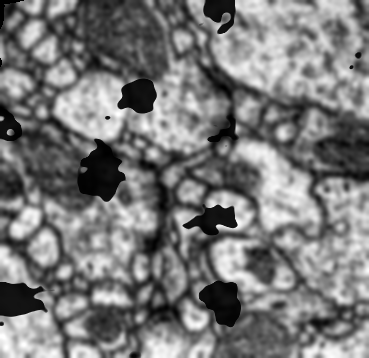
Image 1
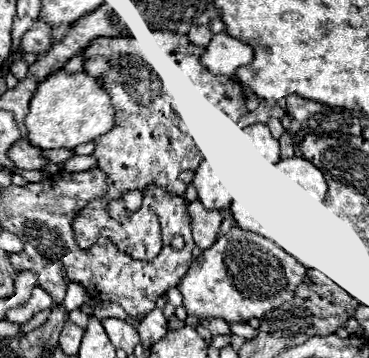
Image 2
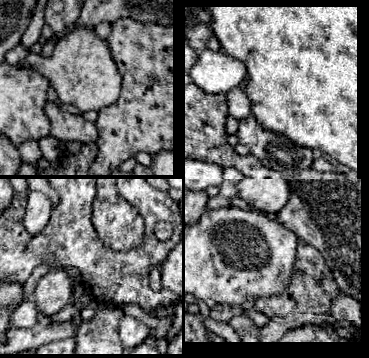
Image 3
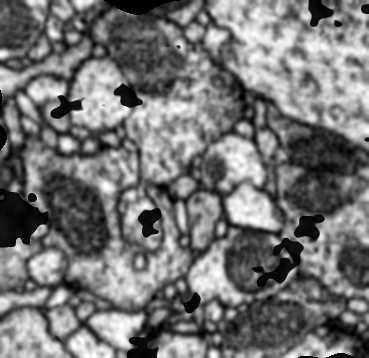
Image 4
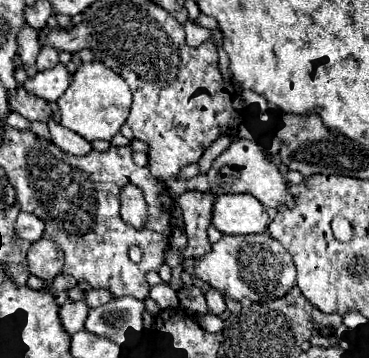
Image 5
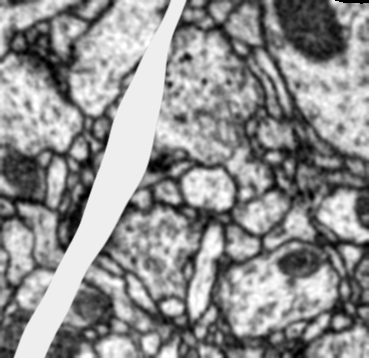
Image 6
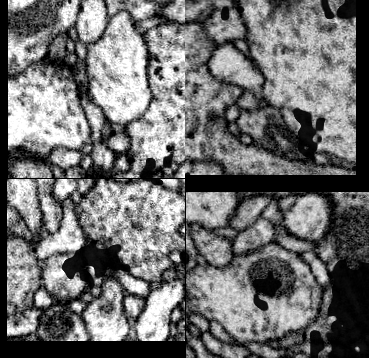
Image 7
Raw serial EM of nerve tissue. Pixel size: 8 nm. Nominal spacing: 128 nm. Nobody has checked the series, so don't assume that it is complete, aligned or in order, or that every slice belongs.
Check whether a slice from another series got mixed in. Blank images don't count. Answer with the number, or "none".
none

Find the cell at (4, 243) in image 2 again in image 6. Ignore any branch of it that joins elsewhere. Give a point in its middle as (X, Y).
(57, 176)

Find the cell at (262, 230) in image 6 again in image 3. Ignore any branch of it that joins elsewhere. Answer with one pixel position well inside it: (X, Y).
(233, 177)

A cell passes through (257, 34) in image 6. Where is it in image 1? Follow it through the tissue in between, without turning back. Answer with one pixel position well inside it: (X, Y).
(182, 41)

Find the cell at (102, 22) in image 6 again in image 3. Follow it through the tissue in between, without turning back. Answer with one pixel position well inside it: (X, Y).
(81, 71)

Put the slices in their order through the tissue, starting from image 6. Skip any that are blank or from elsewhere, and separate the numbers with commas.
6, 7, 3, 2, 4, 5, 1

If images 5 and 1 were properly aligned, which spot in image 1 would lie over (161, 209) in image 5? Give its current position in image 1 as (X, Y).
(161, 205)

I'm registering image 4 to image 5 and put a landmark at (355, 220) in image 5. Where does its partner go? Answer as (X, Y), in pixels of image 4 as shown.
(357, 225)

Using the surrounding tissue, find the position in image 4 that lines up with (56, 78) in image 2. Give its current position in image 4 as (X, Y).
(99, 51)

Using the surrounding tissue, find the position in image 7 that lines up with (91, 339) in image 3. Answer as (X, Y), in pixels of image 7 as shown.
(99, 314)

